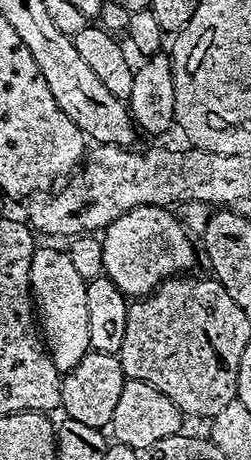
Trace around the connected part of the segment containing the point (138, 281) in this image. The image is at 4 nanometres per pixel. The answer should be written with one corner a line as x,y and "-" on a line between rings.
143,205
123,213
104,229
101,240
101,270
126,297
151,294
159,284
189,273
196,261
191,235
181,219
167,207

